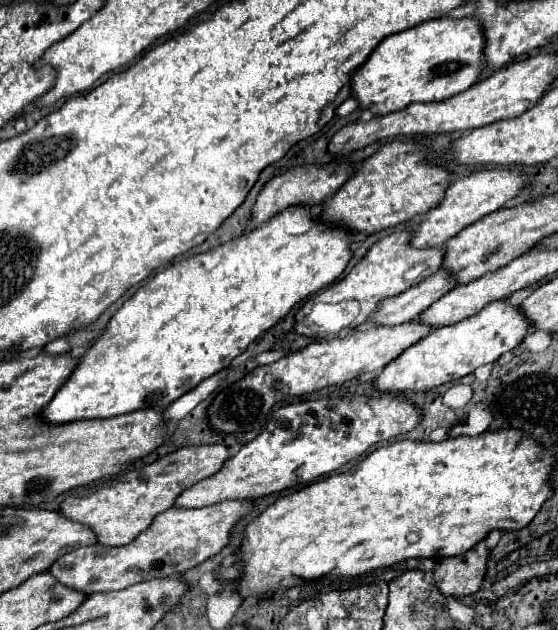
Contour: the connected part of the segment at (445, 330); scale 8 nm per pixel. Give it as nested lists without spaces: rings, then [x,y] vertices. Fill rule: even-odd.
[[[506,300],[490,302],[478,314],[456,322],[452,326],[442,326],[432,330],[426,338],[410,346],[400,354],[398,360],[392,360],[382,374],[376,378],[376,386],[384,392],[388,390],[430,390],[446,382],[454,382],[472,374],[478,366],[496,362],[502,354],[512,352],[524,336],[530,332],[530,322],[518,306],[510,306]]]

